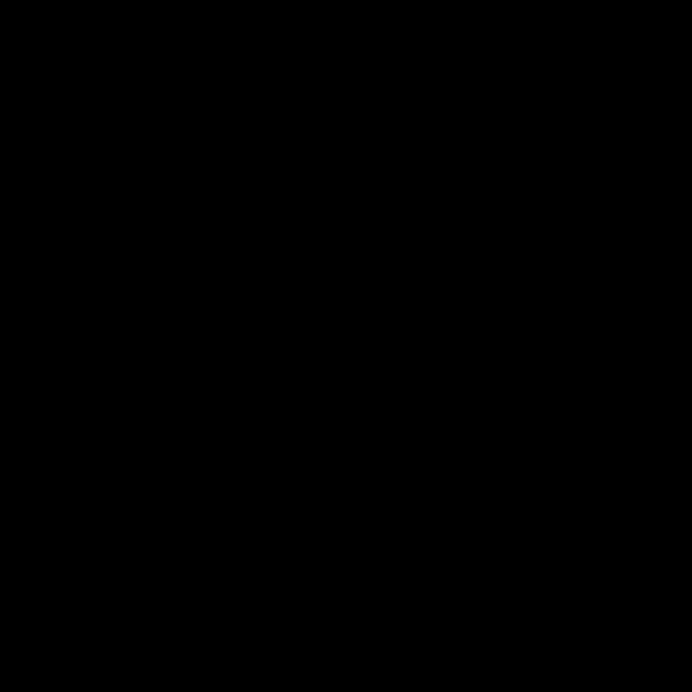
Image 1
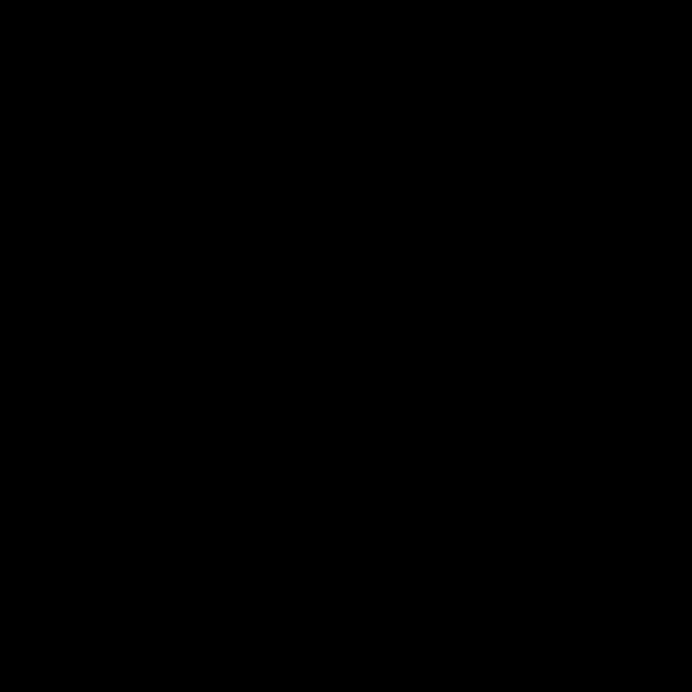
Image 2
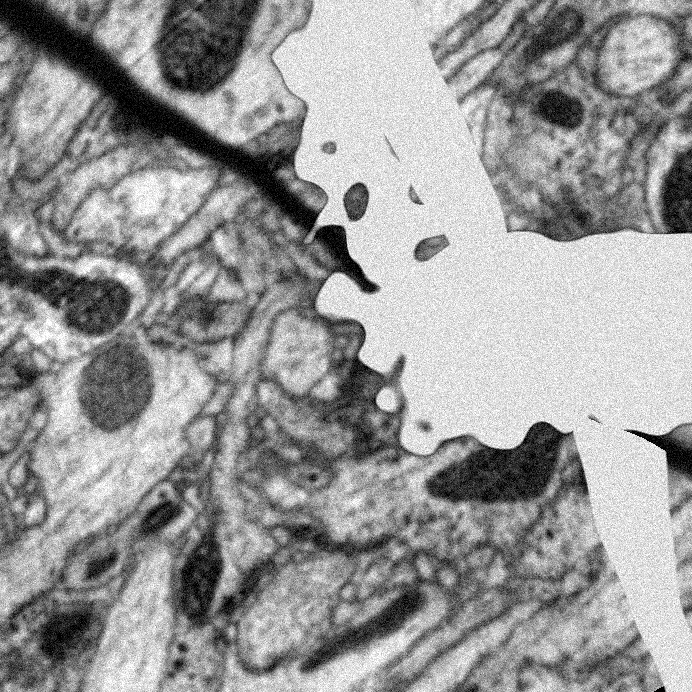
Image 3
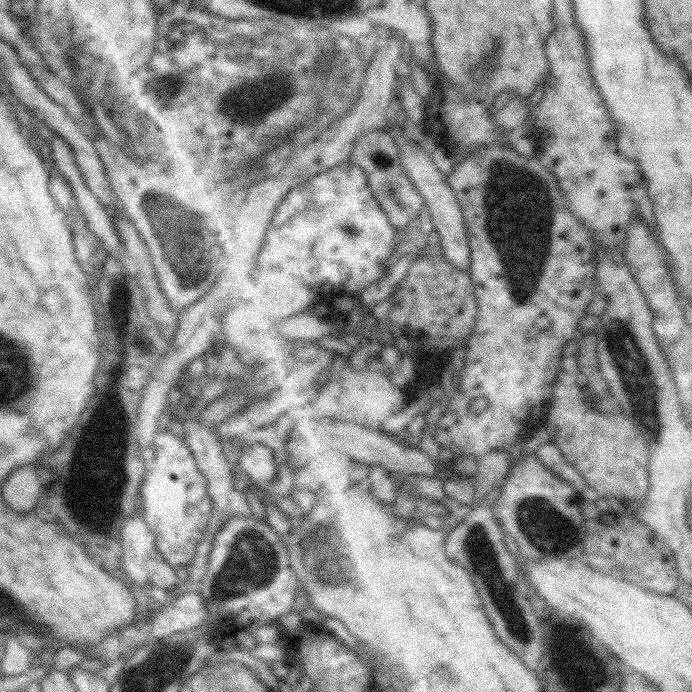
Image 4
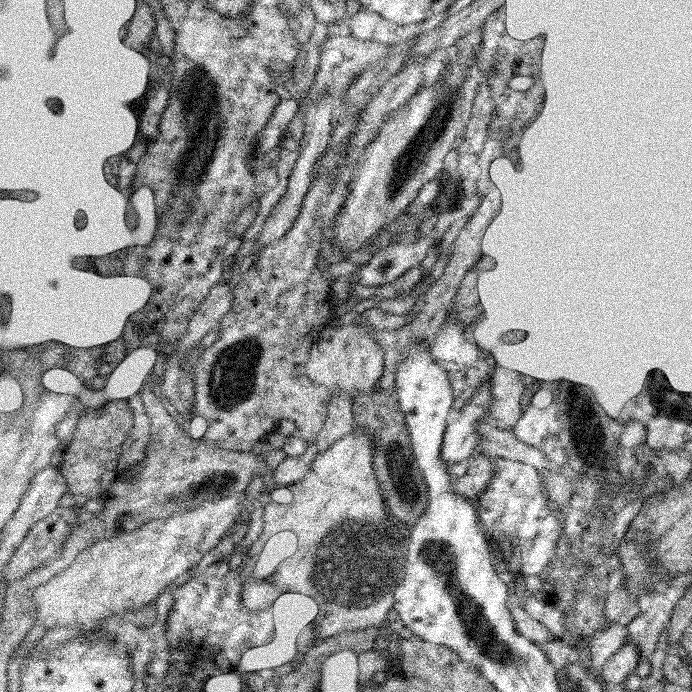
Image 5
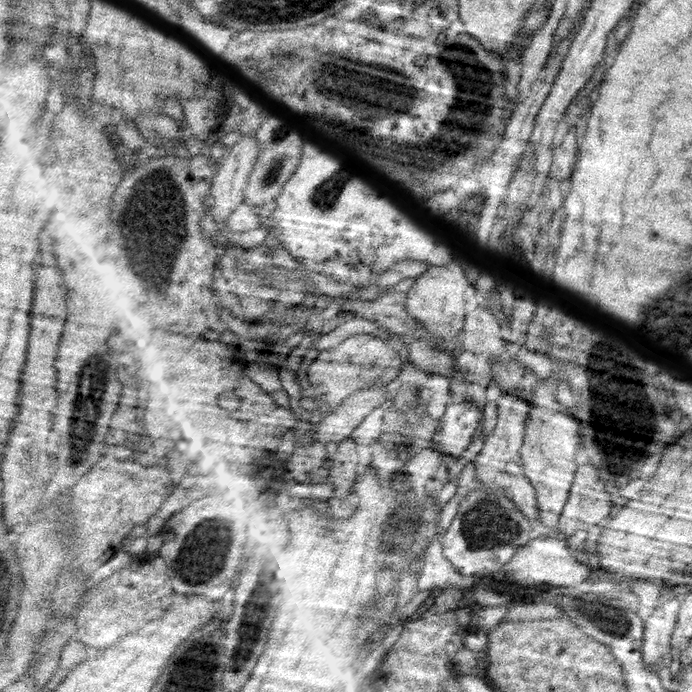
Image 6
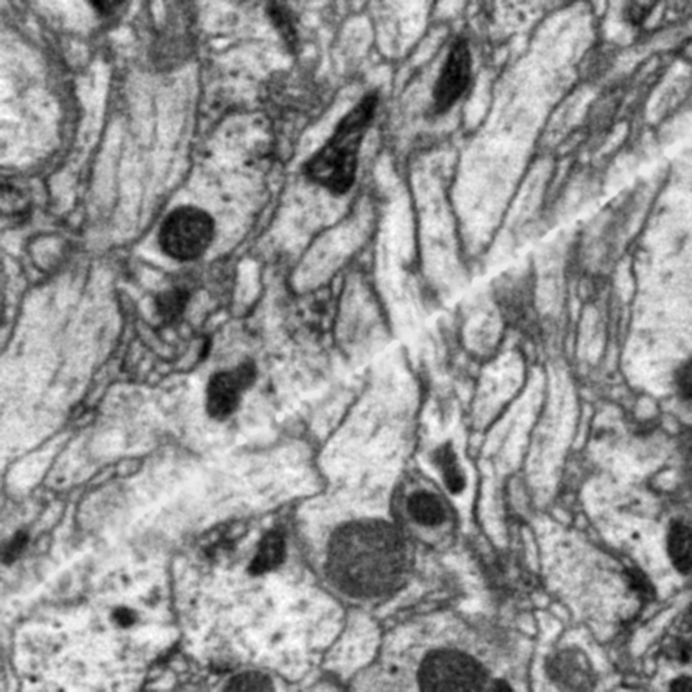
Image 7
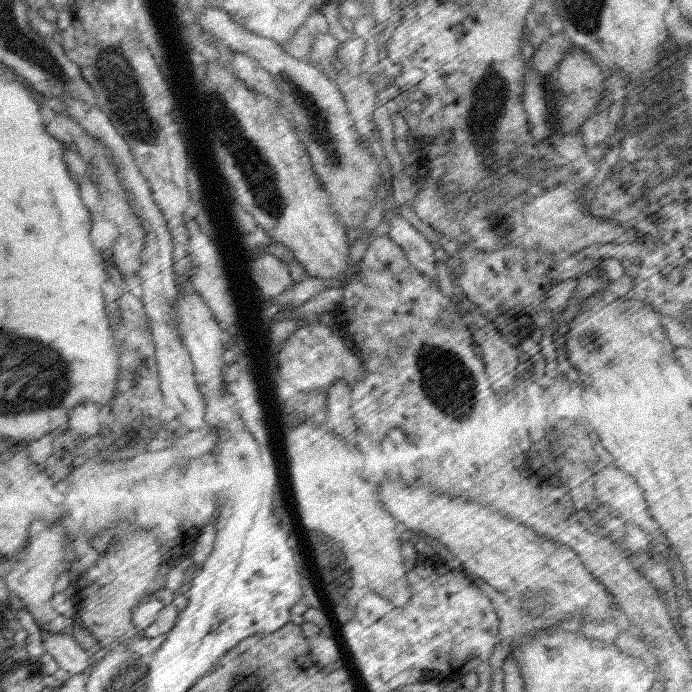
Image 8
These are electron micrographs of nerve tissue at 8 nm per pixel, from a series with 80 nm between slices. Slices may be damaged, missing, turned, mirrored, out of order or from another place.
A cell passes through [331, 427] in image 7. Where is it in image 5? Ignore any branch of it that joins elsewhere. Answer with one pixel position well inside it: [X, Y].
[293, 470]

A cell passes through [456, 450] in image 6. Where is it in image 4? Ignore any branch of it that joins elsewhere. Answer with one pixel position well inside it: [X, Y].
[256, 463]

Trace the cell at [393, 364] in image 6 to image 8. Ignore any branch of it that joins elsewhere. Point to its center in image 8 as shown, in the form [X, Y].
[312, 357]

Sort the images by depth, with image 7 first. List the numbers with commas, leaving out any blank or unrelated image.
7, 8, 5, 3, 4, 6

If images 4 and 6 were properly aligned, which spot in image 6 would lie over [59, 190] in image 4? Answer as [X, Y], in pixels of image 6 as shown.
[574, 158]

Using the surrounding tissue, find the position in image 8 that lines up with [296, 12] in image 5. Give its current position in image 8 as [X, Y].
[390, 16]

